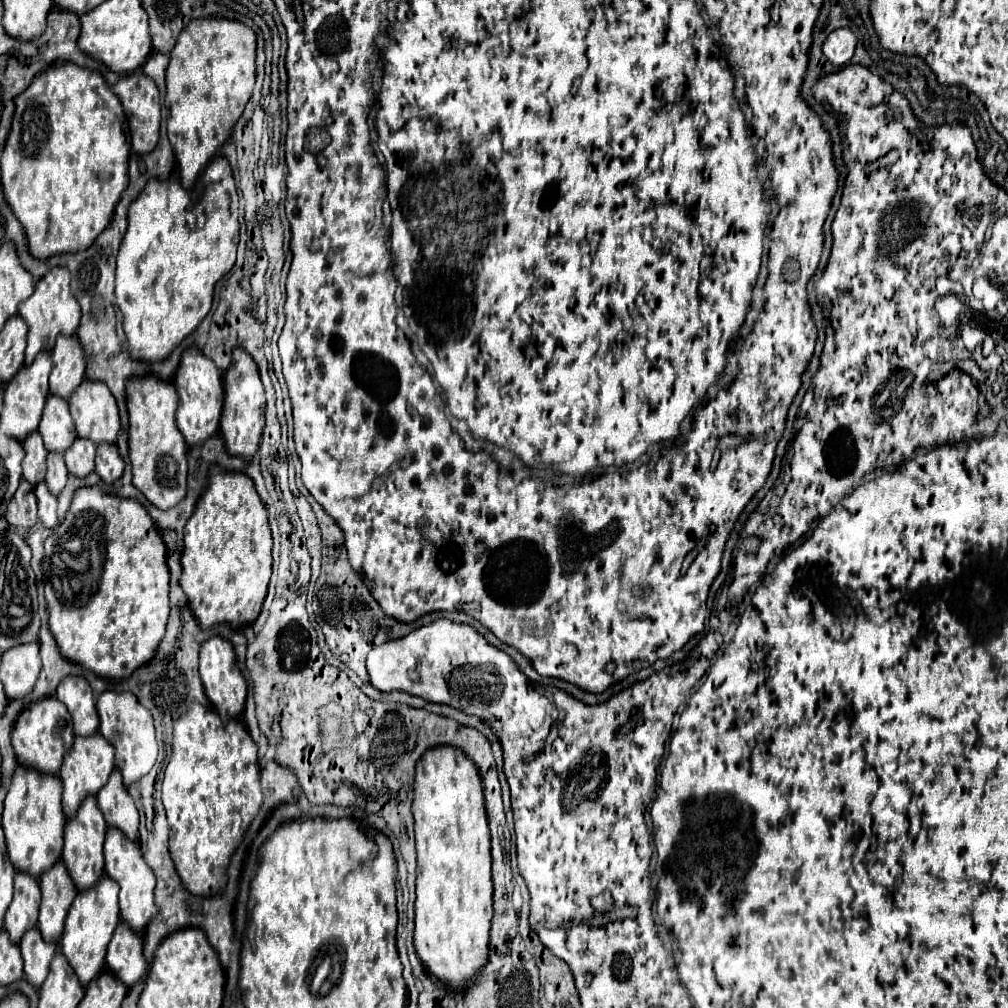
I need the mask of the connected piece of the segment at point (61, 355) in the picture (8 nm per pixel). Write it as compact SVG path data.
M60 335L52 349L52 361L54 361L54 367L50 373L50 393L54 393L62 399L68 399L68 395L84 381L84 365L86 363L84 363L84 349L82 349L80 341L76 337Z

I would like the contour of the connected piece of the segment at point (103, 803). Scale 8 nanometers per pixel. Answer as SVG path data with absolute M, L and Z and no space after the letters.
M118 769L110 773L106 785L96 795L98 807L110 827L118 827L126 837L136 841L138 837L138 811L128 795Z

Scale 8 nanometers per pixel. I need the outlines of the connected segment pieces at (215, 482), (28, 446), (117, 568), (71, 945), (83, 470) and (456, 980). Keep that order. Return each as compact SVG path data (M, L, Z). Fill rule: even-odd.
M218 465L210 469L208 485L196 503L192 517L184 527L184 553L182 553L182 577L180 585L188 597L188 605L196 615L202 629L216 623L228 623L234 629L250 625L260 609L268 591L272 573L272 535L268 525L268 513L258 497L254 483L248 475L236 471L224 471Z
M30 433L30 437L26 437L24 441L24 451L26 451L26 457L22 461L22 469L24 469L24 479L30 481L32 485L44 481L44 475L46 475L46 447L42 443L42 437L40 433Z
M82 487L78 493L74 493L70 509L64 517L64 521L54 529L54 533L46 539L44 543L44 561L42 561L42 571L44 571L44 591L46 591L46 605L50 613L50 631L56 639L56 645L62 653L62 657L80 663L84 669L104 677L104 679L126 679L130 677L138 667L142 667L150 657L154 657L166 629L166 619L168 619L168 581L170 581L170 571L166 565L166 545L162 541L162 535L158 533L158 527L154 521L148 517L146 509L136 501L136 499L120 499L116 495L104 493L100 487Z
M104 875L96 881L94 887L78 891L64 923L64 931L60 937L60 951L70 961L70 967L76 971L78 981L82 981L82 987L86 987L92 981L92 977L102 969L106 947L112 939L112 933L118 921L120 921L120 911L118 911L118 883L116 881Z
M76 439L74 445L64 453L68 471L76 477L86 477L94 469L94 455L96 455L96 445L92 441Z
M438 745L428 749L416 765L414 775L414 833L418 851L416 871L416 929L414 947L426 969L440 981L462 987L488 959L488 931L492 919L490 879L490 831L484 811L484 791L476 765L460 749Z

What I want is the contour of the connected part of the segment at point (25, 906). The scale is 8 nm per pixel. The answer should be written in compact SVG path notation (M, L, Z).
M28 873L14 875L14 899L4 917L4 929L10 939L18 943L26 929L34 929L38 921L38 905L40 905L40 887L34 877Z

